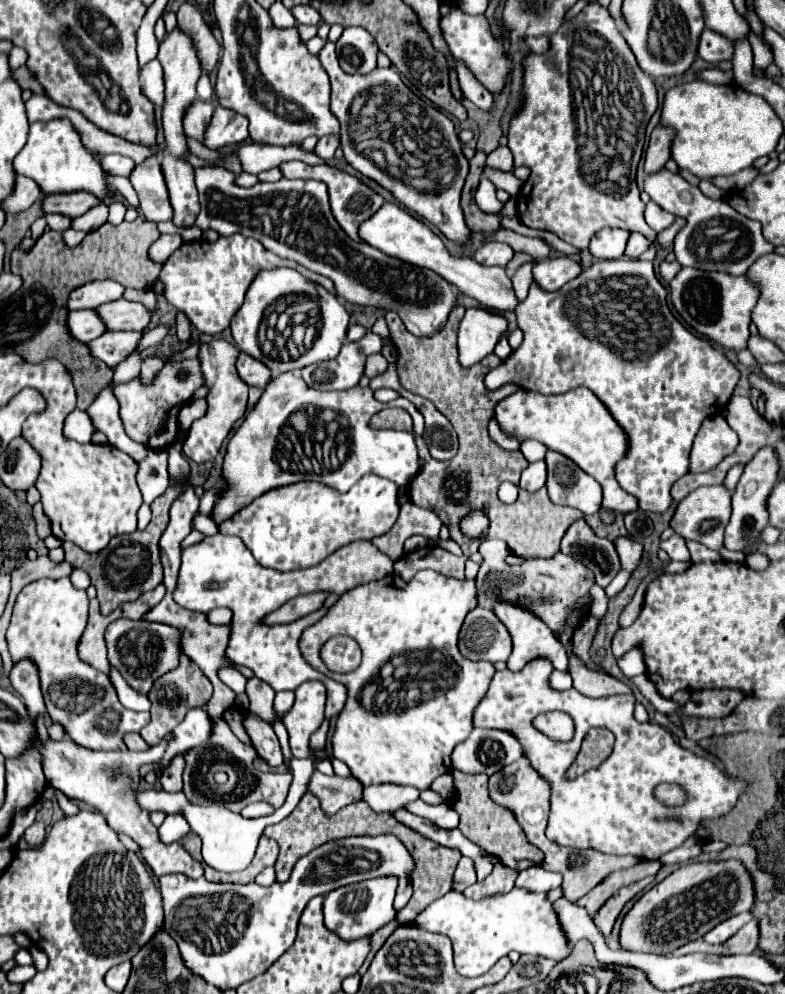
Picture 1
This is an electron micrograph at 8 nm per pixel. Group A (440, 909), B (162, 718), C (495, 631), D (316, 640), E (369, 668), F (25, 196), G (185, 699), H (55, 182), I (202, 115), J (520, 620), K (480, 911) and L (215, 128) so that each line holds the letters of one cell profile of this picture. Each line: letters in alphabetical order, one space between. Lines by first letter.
A K
B G
C
D E
F
H
I
J
L

